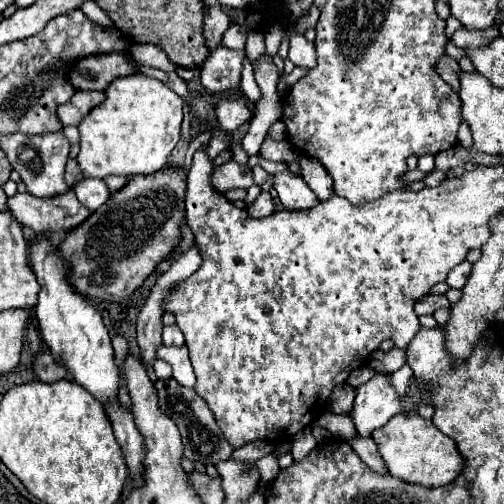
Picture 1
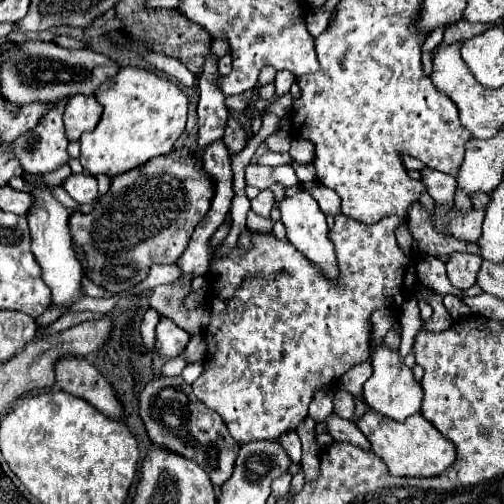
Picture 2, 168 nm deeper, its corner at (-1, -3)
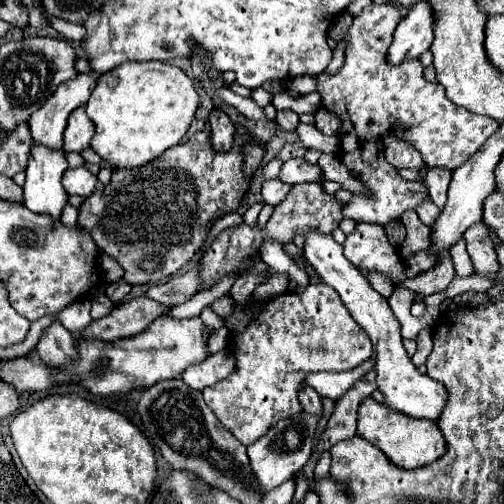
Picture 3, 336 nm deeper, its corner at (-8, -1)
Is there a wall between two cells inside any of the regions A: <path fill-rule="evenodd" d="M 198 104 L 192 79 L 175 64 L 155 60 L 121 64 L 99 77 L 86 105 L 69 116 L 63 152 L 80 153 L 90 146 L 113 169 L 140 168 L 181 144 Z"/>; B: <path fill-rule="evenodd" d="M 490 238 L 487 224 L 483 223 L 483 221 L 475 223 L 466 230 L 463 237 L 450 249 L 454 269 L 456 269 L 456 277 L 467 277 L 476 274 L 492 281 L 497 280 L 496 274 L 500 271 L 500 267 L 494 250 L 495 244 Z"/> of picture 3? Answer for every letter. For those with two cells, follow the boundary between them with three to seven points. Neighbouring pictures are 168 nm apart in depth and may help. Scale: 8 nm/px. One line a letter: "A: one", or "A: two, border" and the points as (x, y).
A: two, border (85, 106), (84, 111), (95, 126), (89, 140), (89, 145)
B: two, border (463, 237), (465, 240), (465, 250), (471, 260), (474, 273)

